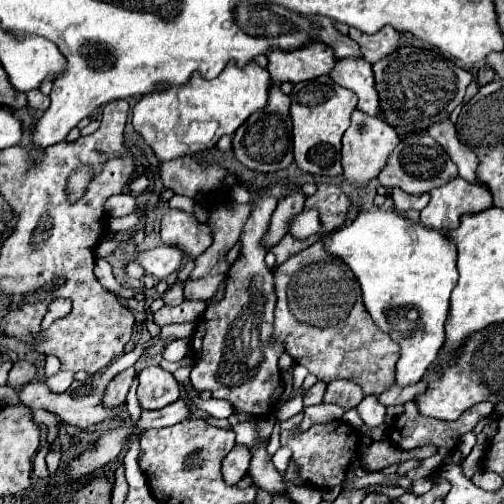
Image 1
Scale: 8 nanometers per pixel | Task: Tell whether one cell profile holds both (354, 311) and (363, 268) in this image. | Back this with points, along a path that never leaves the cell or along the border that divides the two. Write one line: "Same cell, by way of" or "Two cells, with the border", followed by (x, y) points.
Two cells, with the border (338, 257), (339, 261), (342, 261), (343, 265), (348, 266), (351, 273), (354, 273), (361, 288), (363, 305), (377, 327)

